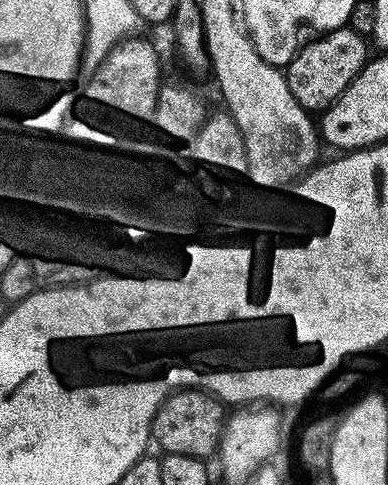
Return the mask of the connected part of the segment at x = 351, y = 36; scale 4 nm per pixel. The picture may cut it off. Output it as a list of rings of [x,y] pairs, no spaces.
[[[344,25],[299,46],[298,54],[284,67],[292,96],[296,96],[302,107],[311,112],[321,112],[329,108],[366,66],[366,44],[368,42],[363,35],[357,34],[349,25]]]

